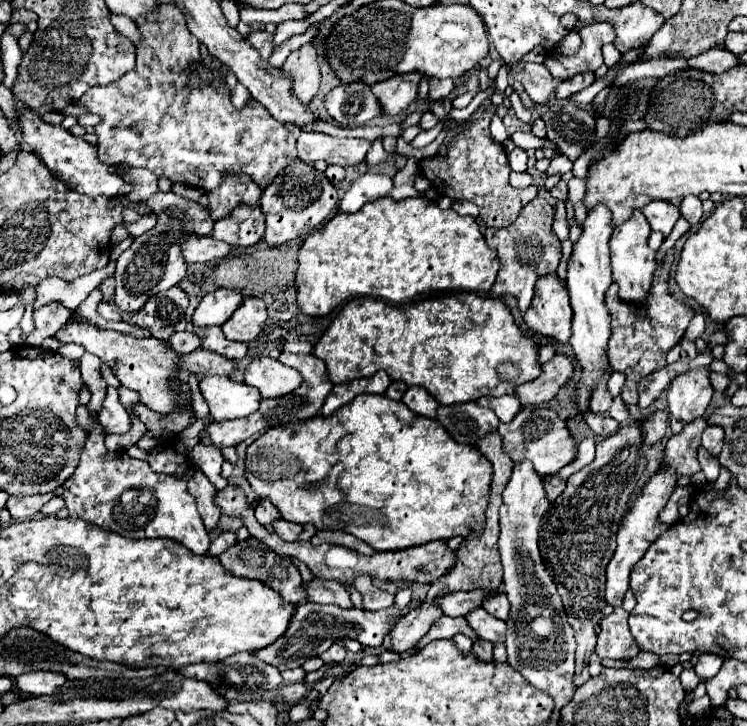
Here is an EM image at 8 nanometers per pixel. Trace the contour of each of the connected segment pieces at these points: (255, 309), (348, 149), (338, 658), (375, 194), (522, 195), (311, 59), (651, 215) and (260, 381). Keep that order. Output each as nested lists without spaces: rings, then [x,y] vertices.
[[[246,297],[234,315],[222,325],[224,335],[230,341],[252,341],[260,335],[266,325],[266,303],[258,297]]]
[[[300,133],[298,157],[302,161],[322,159],[328,165],[350,167],[364,161],[372,141],[368,139],[336,139],[324,133]]]
[[[334,643],[328,651],[324,651],[320,655],[324,659],[324,663],[330,663],[330,661],[336,661],[336,663],[342,663],[344,657],[346,657],[346,647],[340,645],[340,643]]]
[[[364,173],[360,179],[352,183],[352,187],[346,191],[342,197],[338,211],[344,213],[354,213],[358,211],[364,203],[376,201],[380,197],[388,197],[388,193],[394,189],[392,177],[386,175],[374,175],[374,173]]]
[[[492,105],[484,113],[480,113],[476,119],[472,119],[464,129],[448,143],[448,157],[432,157],[424,159],[420,163],[422,175],[432,183],[432,187],[440,195],[448,195],[452,199],[468,199],[478,205],[480,219],[488,227],[508,227],[514,223],[518,213],[524,205],[528,205],[536,197],[536,187],[526,187],[524,191],[518,191],[510,185],[510,165],[506,159],[506,151],[500,143],[496,143],[490,137],[488,125],[490,117],[496,113],[496,107]]]
[[[310,45],[292,51],[284,65],[280,67],[282,75],[292,79],[292,95],[308,105],[320,87],[320,69],[316,61],[316,49]]]
[[[650,201],[642,213],[646,215],[652,231],[660,231],[662,235],[670,235],[676,219],[680,217],[680,211],[668,201]]]
[[[260,357],[246,367],[244,383],[256,387],[262,397],[280,397],[300,387],[302,377],[296,369],[280,363],[278,359]]]

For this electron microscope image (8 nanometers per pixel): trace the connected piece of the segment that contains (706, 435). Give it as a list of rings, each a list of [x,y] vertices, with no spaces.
[[[708,425],[702,433],[702,445],[714,457],[720,455],[722,439],[724,439],[724,429],[720,429],[720,425]]]

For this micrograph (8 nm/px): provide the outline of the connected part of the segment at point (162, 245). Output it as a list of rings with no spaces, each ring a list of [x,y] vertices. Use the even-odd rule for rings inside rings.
[[[154,193],[148,199],[148,203],[158,215],[156,227],[136,237],[132,245],[116,261],[114,305],[118,305],[118,309],[126,313],[134,313],[136,309],[140,309],[140,305],[144,305],[148,297],[170,289],[186,275],[186,261],[182,255],[182,247],[180,247],[182,237],[186,235],[206,237],[212,233],[212,227],[214,227],[214,219],[208,215],[208,209],[194,207],[194,203],[190,201],[182,201],[184,205],[182,213],[178,215],[170,213],[170,217],[168,217],[168,193]]]

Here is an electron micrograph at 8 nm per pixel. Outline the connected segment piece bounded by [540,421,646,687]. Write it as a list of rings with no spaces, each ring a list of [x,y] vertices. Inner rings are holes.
[[[634,421],[624,425],[612,437],[596,445],[596,459],[570,475],[564,493],[552,503],[540,527],[540,551],[552,579],[558,583],[568,623],[576,637],[576,673],[574,681],[580,687],[590,679],[588,659],[596,649],[596,625],[602,619],[606,565],[616,549],[616,533],[620,519],[626,513],[630,497],[638,489],[638,481],[646,467],[642,449],[642,423]]]

